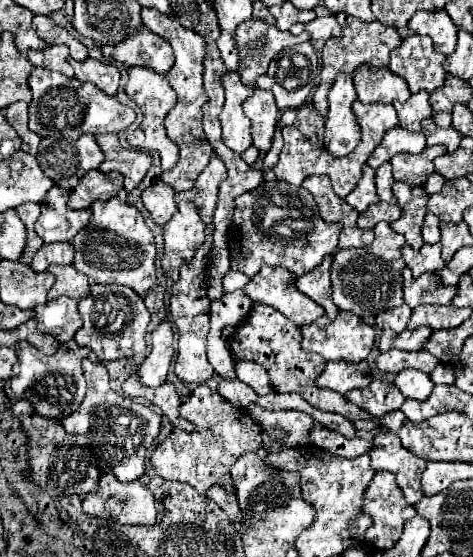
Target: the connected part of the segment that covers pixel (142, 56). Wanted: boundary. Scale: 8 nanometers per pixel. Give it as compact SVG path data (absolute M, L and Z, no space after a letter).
M141 27L141 33L127 37L115 47L103 47L103 55L125 63L127 67L145 65L157 73L167 73L173 67L173 51L169 49L169 43L161 41L161 37L147 27Z

